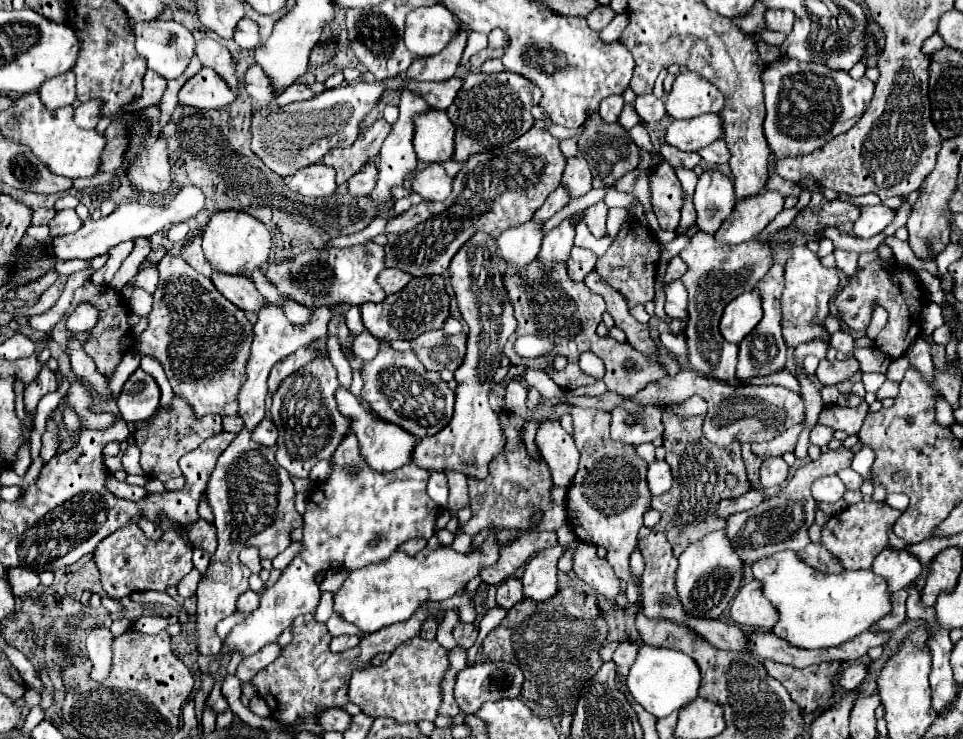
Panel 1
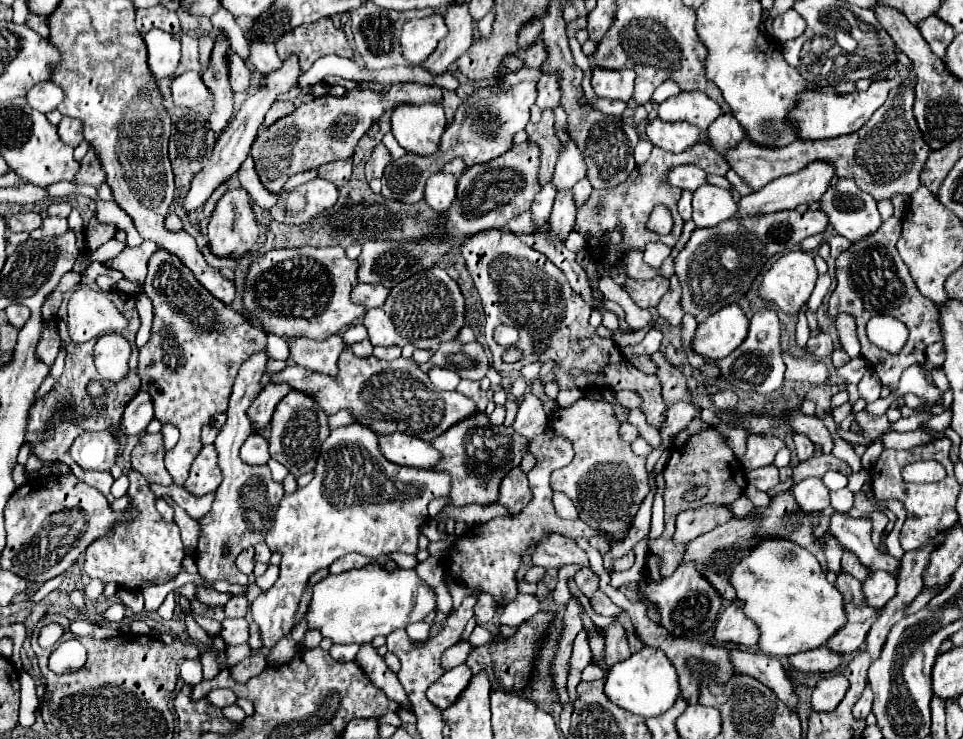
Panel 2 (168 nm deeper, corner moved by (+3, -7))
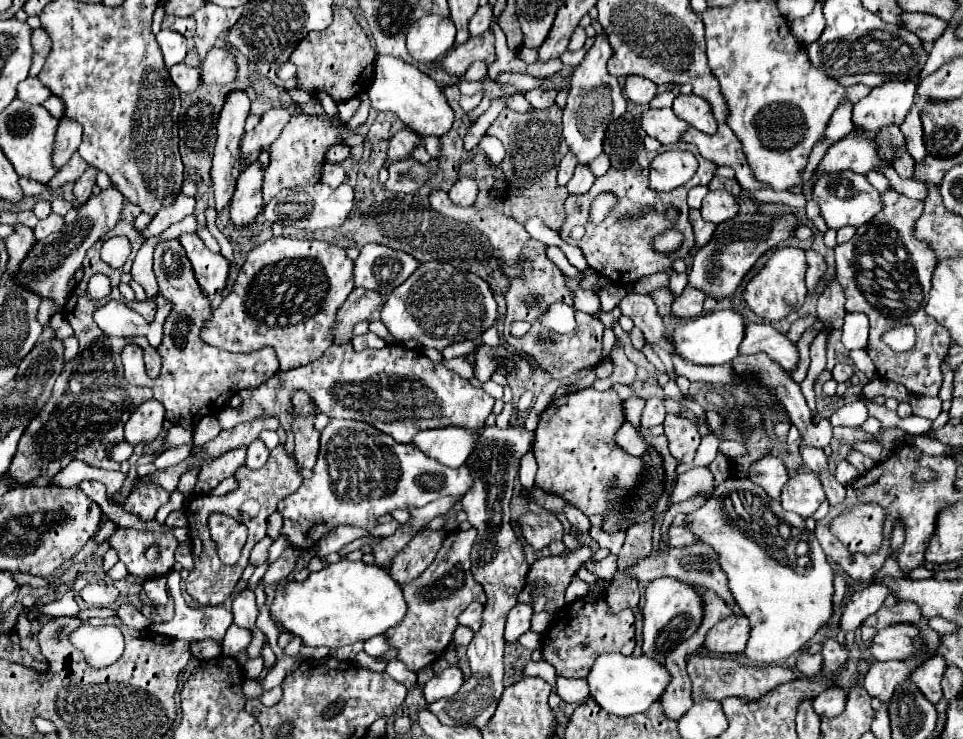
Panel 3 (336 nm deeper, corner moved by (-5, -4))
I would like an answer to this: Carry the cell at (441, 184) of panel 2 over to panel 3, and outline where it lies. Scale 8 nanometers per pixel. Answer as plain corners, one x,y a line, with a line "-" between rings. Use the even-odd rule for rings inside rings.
461,178
453,184
449,196
457,206
473,206
477,198
477,184
471,178

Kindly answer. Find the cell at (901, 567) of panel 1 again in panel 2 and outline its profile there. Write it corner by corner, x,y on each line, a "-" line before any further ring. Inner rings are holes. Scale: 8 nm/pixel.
871,571
863,581
863,593
867,597
867,605
881,609
893,595
897,595
897,579
887,571

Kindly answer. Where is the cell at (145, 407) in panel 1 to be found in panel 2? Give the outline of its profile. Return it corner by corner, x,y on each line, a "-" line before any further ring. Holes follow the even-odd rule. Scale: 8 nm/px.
137,391
137,395
125,405
121,431
125,435
139,435
147,429
149,421
153,419
153,401
147,391

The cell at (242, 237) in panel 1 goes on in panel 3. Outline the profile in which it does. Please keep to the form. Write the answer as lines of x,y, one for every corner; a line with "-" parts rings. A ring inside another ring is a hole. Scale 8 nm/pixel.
253,160
245,170
241,170
237,178
237,188
231,198
231,218
235,224
251,224
255,216
263,208
263,196
261,196
261,186
263,186
263,166
259,160

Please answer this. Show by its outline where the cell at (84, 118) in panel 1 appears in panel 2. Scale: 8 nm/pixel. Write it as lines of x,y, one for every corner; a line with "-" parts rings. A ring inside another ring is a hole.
63,117
59,123
59,135
65,143
77,147
83,141
83,123
75,117

